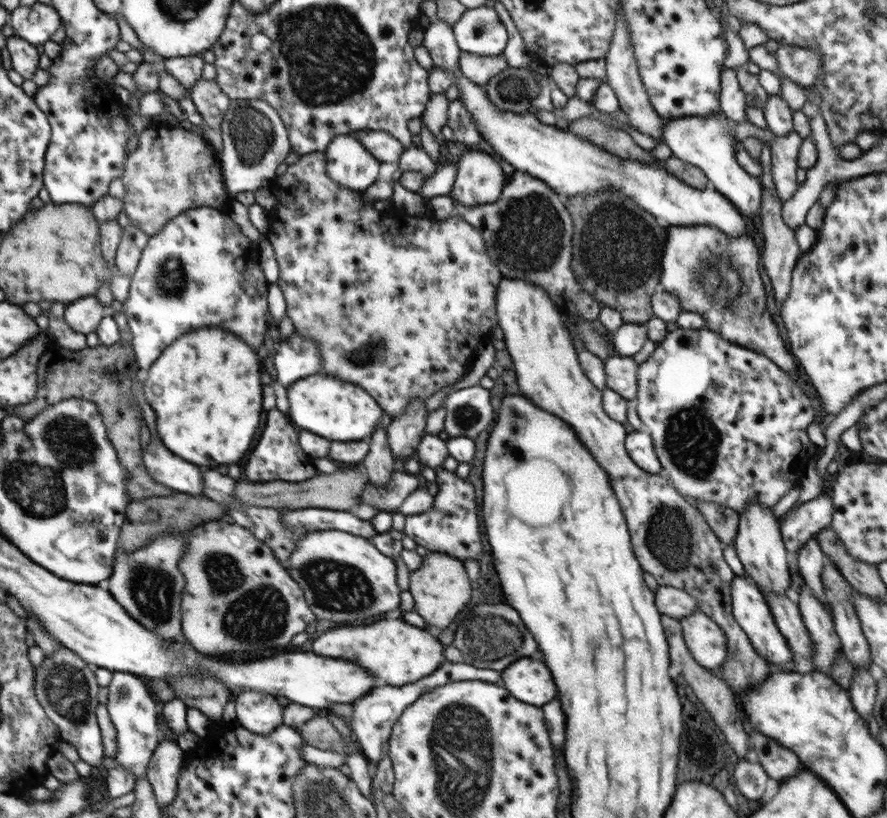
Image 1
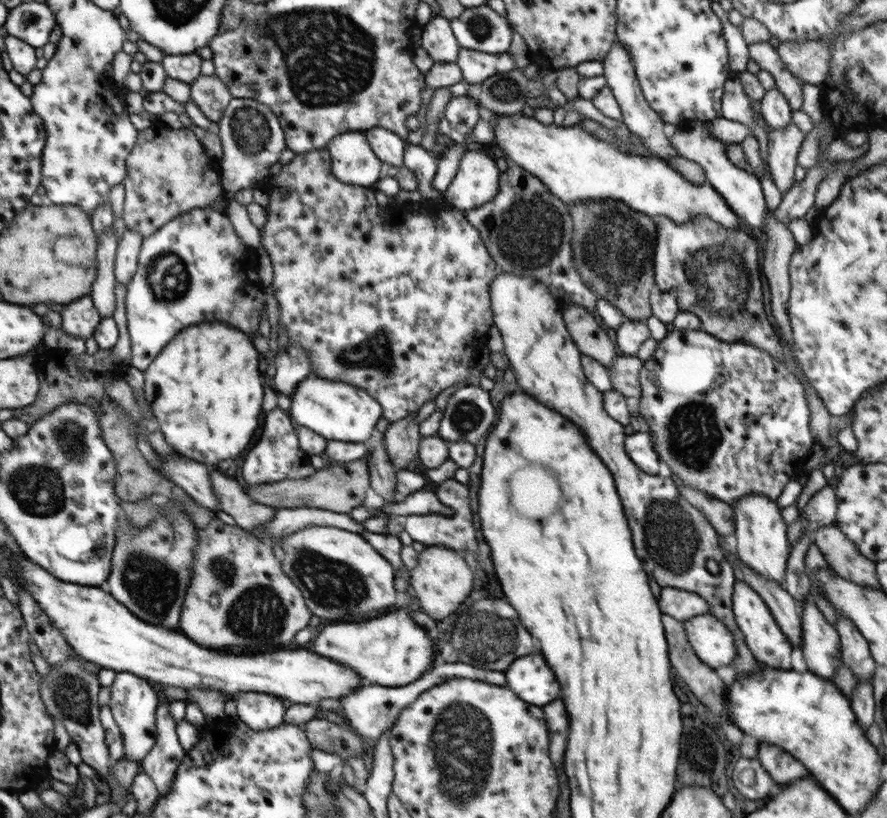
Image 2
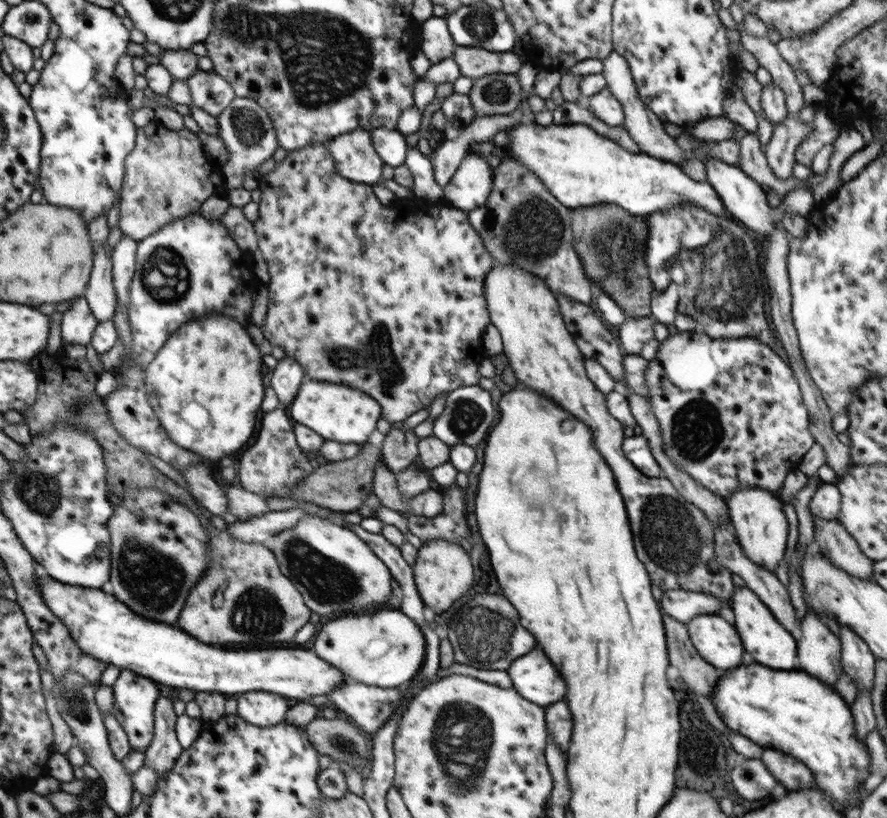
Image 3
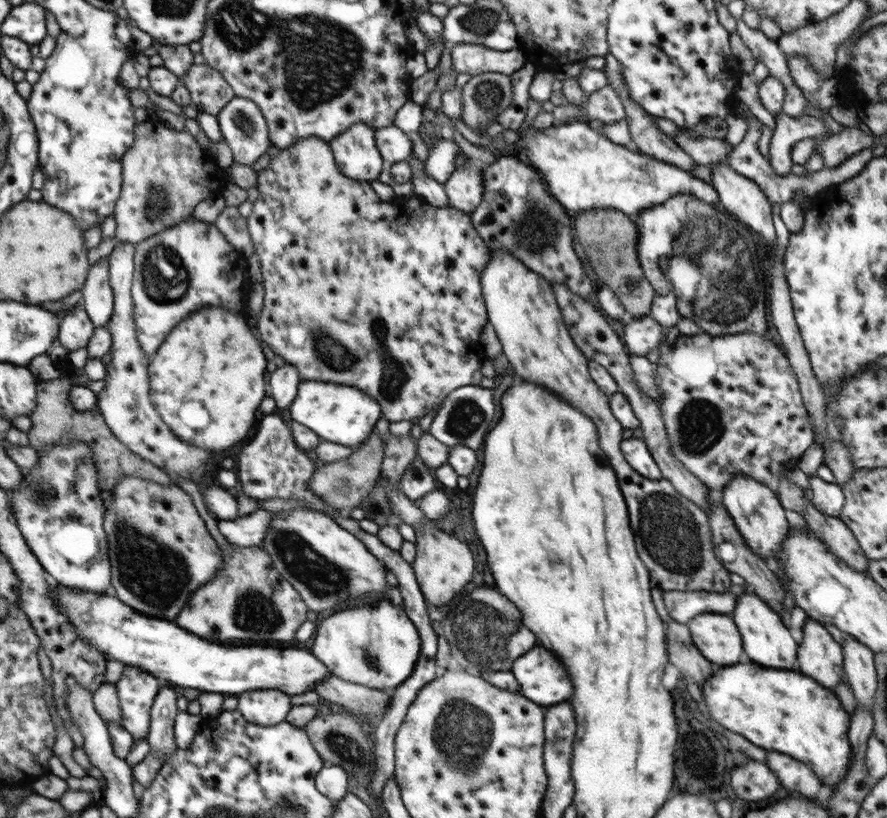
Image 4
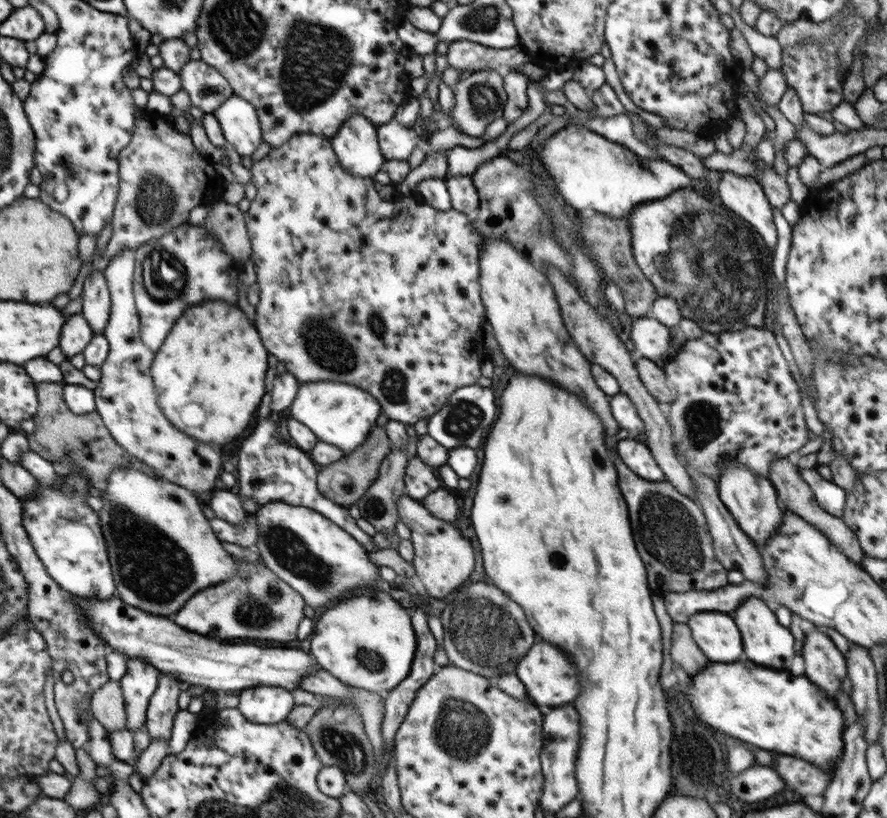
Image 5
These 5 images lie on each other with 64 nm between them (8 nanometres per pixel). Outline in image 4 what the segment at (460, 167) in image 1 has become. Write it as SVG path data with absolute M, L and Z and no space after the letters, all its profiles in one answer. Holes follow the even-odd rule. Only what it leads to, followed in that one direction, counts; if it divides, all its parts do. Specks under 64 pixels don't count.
M468 160L462 168L456 169L444 184L449 207L471 213L482 201L484 193L484 168Z

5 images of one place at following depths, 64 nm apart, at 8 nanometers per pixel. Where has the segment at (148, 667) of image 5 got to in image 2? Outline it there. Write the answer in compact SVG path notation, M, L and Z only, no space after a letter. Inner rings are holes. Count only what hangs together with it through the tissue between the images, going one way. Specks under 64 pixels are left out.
M118 672L114 683L110 686L110 707L122 739L124 739L124 759L132 759L142 763L146 754L156 743L156 709L161 701L160 692L153 683L139 678L130 672Z

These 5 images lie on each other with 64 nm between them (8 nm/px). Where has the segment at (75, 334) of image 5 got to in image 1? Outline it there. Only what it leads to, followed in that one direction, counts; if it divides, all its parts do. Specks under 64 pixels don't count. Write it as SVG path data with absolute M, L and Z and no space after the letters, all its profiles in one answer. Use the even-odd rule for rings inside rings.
M92 295L65 305L64 320L74 332L88 335L90 332L95 332L102 317L107 313L96 295Z

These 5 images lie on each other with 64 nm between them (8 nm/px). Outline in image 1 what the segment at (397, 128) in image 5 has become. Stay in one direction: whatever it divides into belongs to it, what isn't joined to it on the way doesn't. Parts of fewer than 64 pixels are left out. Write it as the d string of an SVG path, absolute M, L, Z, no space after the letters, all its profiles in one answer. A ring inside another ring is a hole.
M364 128L351 132L350 135L358 137L360 143L381 163L400 160L400 154L403 152L402 143L389 132Z

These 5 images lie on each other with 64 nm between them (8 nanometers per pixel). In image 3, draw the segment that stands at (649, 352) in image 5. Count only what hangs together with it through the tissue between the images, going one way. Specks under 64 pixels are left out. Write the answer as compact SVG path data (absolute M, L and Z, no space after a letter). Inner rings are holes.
M652 317L628 319L616 332L625 355L640 355L646 342L654 340L654 322Z

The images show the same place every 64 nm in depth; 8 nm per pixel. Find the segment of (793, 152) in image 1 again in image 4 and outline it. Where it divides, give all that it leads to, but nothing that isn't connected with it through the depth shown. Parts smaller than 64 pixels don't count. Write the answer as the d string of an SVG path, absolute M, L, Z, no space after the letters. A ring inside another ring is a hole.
M784 112L778 113L769 147L768 160L777 175L788 175L792 169L792 147L794 143L805 139L822 136L828 132L822 119L802 113L792 118Z

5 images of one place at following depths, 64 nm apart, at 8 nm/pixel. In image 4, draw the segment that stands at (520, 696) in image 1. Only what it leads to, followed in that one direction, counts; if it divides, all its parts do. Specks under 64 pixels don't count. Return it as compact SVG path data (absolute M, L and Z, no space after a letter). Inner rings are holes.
M542 646L520 656L510 671L518 682L520 693L541 707L566 703L574 694L566 665Z

